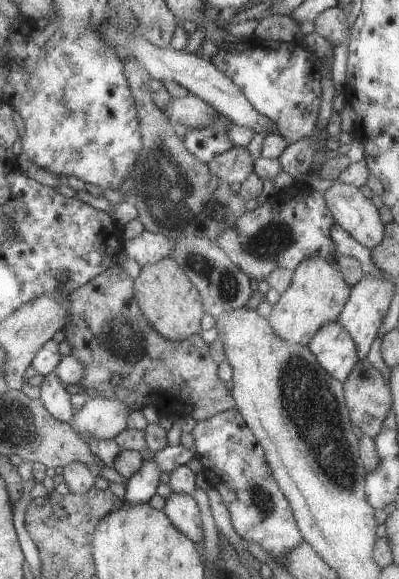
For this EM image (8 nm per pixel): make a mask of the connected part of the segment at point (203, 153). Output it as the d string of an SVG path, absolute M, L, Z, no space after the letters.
M217 115L206 128L187 129L182 137L186 150L194 158L208 164L216 155L233 146L226 136L228 123L227 118Z

